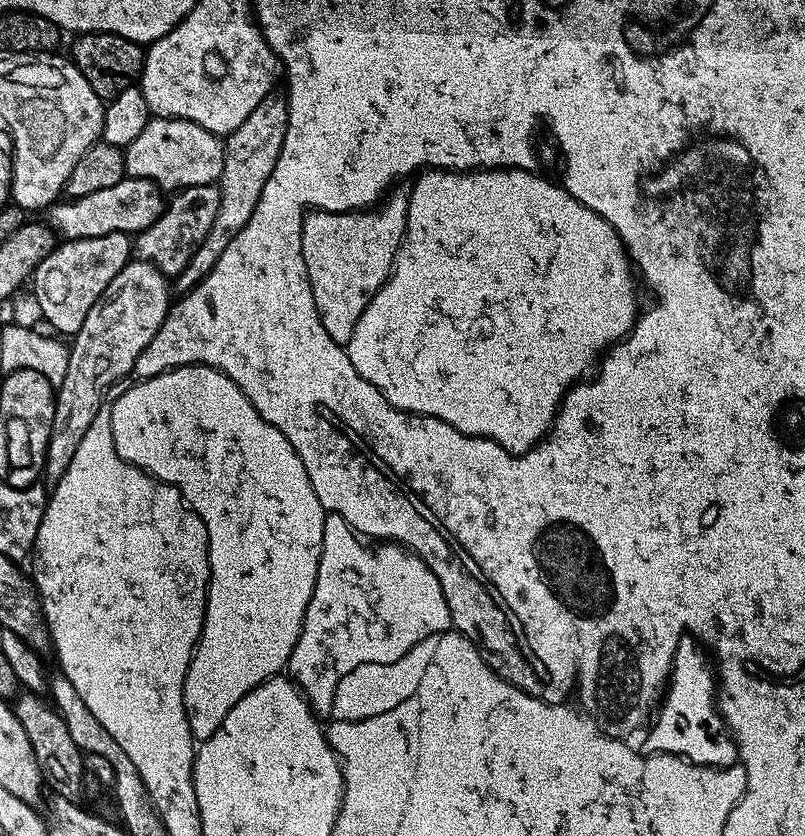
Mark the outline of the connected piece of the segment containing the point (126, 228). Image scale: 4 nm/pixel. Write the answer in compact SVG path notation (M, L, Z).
M123 178L106 190L97 190L86 197L68 198L51 205L47 209L46 220L57 233L61 232L64 240L98 238L111 232L135 234L144 232L164 212L166 200L160 196L163 196L161 189L150 180Z

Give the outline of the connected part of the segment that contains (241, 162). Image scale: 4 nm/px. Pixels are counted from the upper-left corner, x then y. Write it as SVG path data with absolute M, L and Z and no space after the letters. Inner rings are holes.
M269 94L260 104L250 110L250 116L224 140L224 161L222 174L218 181L220 201L218 212L214 214L214 224L202 238L202 242L194 250L188 260L187 268L175 277L174 284L180 290L196 287L210 270L222 258L222 250L230 246L230 242L250 222L250 214L254 214L254 206L258 206L258 198L262 198L262 186L266 186L266 178L270 178L270 170L274 170L274 162L278 162L278 154L282 150L282 142L286 134L288 121L288 105L276 94Z

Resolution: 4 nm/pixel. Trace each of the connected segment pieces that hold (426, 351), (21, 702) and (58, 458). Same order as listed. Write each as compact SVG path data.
M485 168L474 172L421 171L415 177L415 180L417 179L416 185L410 188L408 192L408 217L406 218L405 234L401 240L400 248L397 250L396 257L393 258L392 271L388 276L388 280L370 298L369 304L362 310L361 317L358 318L357 325L354 326L354 332L351 334L350 340L346 345L346 351L350 362L354 366L354 370L358 370L358 374L362 374L362 378L366 378L366 382L370 382L370 386L377 388L386 398L386 402L390 402L390 406L394 406L403 412L410 412L413 416L433 416L450 426L454 426L454 430L458 430L462 434L481 436L487 440L493 440L494 442L498 442L498 446L502 446L508 452L517 454L528 452L534 445L539 444L547 436L549 428L552 427L552 421L555 420L557 412L560 411L560 403L564 401L564 396L568 393L568 389L573 384L583 381L586 376L584 371L592 363L593 367L612 345L623 340L632 331L633 326L636 324L636 317L642 308L642 305L636 301L637 273L634 271L634 265L628 255L628 250L624 247L622 238L614 230L614 226L610 226L610 222L606 222L606 218L594 214L594 210L590 210L590 206L582 206L582 202L578 202L564 187L559 186L557 183L556 185L551 184L546 177L535 176L536 174L535 171L523 168Z
M21 691L12 702L15 717L26 731L27 738L31 744L35 764L43 775L47 789L55 795L64 795L78 798L82 792L82 776L86 771L83 766L83 753L77 744L70 738L70 732L65 723L55 712L51 705L45 702L41 695L30 691Z
M139 258L129 259L127 266L118 270L114 278L110 278L110 286L106 286L98 302L90 306L90 314L86 314L86 322L82 322L75 336L71 337L66 362L66 378L62 378L62 382L55 389L54 422L50 426L50 442L44 459L42 476L49 485L55 486L62 478L62 474L66 474L66 466L70 466L70 458L74 458L82 437L86 435L86 430L90 430L90 422L94 422L94 414L98 414L98 410L105 407L104 391L115 380L122 379L127 372L131 373L135 369L136 360L142 354L142 350L152 341L154 334L168 317L170 307L168 284L170 288L169 277L159 272L153 264L147 264Z

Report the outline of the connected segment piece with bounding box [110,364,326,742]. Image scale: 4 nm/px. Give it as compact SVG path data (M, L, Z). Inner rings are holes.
M187 364L186 367L168 369L167 372L152 376L148 380L137 381L136 385L124 391L111 403L110 410L111 436L119 456L128 464L143 469L165 484L174 485L183 496L185 505L192 509L195 519L204 525L204 532L208 536L208 597L204 607L204 625L196 649L192 651L192 661L184 679L184 709L190 734L193 741L203 742L210 738L210 734L214 734L214 730L218 730L218 726L222 726L222 718L230 714L232 707L244 695L287 669L288 659L302 630L310 594L314 594L316 571L322 558L322 534L326 513L322 502L318 502L318 496L314 494L314 486L310 486L310 478L306 474L306 468L302 466L302 460L298 458L294 446L290 446L286 434L282 434L282 430L270 426L270 422L261 418L241 388L216 368L207 364Z

